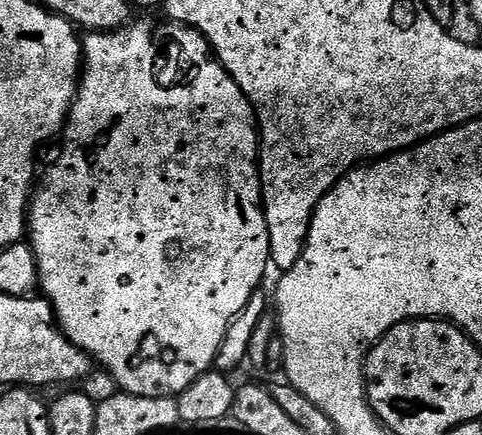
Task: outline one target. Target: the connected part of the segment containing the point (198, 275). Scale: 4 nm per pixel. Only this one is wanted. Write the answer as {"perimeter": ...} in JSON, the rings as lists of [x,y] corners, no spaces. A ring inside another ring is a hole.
{"perimeter":[[[135,21],[135,22],[134,22],[134,23],[133,23],[133,24],[127,24],[127,25],[125,25],[125,26],[123,26],[123,27],[122,27],[122,29],[121,29],[121,30],[104,30],[104,31],[101,31],[101,32],[90,32],[90,33],[87,33],[87,34],[86,34],[86,35],[85,35],[85,37],[83,37],[83,38],[82,38],[82,69],[81,69],[81,71],[80,71],[80,77],[79,77],[79,79],[78,79],[78,92],[77,92],[77,94],[75,94],[75,96],[74,96],[74,102],[73,102],[73,103],[72,103],[72,104],[71,104],[71,105],[70,105],[70,115],[68,115],[68,116],[67,116],[67,118],[66,118],[66,124],[65,124],[65,127],[64,127],[64,139],[65,139],[65,138],[66,138],[66,147],[64,147],[64,148],[63,148],[63,150],[62,150],[62,155],[60,155],[60,156],[59,156],[59,158],[58,158],[58,159],[56,159],[56,160],[55,160],[55,162],[54,162],[54,167],[52,167],[52,168],[51,168],[51,170],[50,170],[50,171],[48,171],[48,172],[47,172],[47,174],[46,174],[46,175],[44,175],[44,176],[43,176],[43,178],[42,178],[42,175],[41,175],[41,178],[40,178],[40,181],[39,181],[39,182],[38,182],[38,183],[37,183],[37,186],[36,186],[36,189],[35,189],[35,190],[34,190],[34,191],[33,191],[33,194],[32,194],[32,201],[31,201],[31,203],[30,203],[30,209],[29,209],[29,211],[28,211],[28,244],[29,244],[29,245],[30,245],[30,247],[31,247],[31,248],[32,248],[32,249],[33,249],[33,250],[34,250],[34,255],[35,255],[35,256],[36,256],[36,264],[37,264],[37,265],[38,265],[38,285],[39,285],[39,287],[40,287],[40,290],[41,290],[41,293],[42,293],[42,294],[43,294],[43,295],[44,295],[44,297],[45,297],[45,299],[46,299],[46,301],[47,301],[47,302],[49,302],[49,303],[50,303],[50,305],[51,305],[51,306],[53,306],[53,307],[54,307],[54,317],[55,317],[55,319],[56,319],[56,321],[57,321],[57,323],[58,323],[58,325],[59,325],[59,326],[61,326],[61,327],[62,327],[62,330],[63,330],[63,331],[64,331],[64,333],[65,333],[65,334],[66,334],[66,336],[67,336],[67,338],[69,338],[69,340],[70,340],[70,342],[71,342],[71,343],[72,343],[72,344],[76,344],[76,348],[80,348],[80,349],[81,349],[81,350],[82,350],[82,351],[84,351],[84,353],[86,353],[86,354],[88,354],[88,355],[90,355],[90,357],[91,357],[91,359],[93,359],[93,361],[94,361],[94,362],[95,362],[95,363],[97,363],[97,365],[98,365],[98,366],[99,366],[99,367],[101,367],[101,369],[103,369],[103,370],[107,370],[107,371],[109,371],[109,372],[110,372],[110,374],[111,374],[111,375],[112,375],[112,376],[114,376],[114,377],[115,377],[115,379],[116,379],[116,381],[118,381],[118,389],[119,389],[119,391],[122,391],[122,392],[125,392],[125,393],[127,393],[127,394],[135,394],[135,395],[136,395],[136,396],[144,396],[144,397],[145,397],[145,398],[173,398],[173,397],[175,397],[175,396],[177,396],[177,395],[179,395],[179,394],[183,394],[183,392],[184,392],[184,391],[185,391],[185,390],[187,390],[187,389],[188,389],[188,387],[189,387],[189,386],[191,386],[191,384],[192,384],[192,383],[193,383],[193,382],[194,382],[194,381],[195,381],[195,380],[196,380],[196,379],[198,379],[198,377],[199,377],[199,376],[201,376],[201,375],[202,375],[202,374],[205,374],[205,373],[207,373],[207,371],[209,371],[209,370],[210,370],[210,369],[211,369],[211,367],[213,367],[213,366],[214,366],[214,361],[215,361],[215,360],[216,360],[216,356],[217,356],[217,355],[218,355],[218,349],[219,349],[219,348],[220,348],[220,344],[221,344],[221,343],[222,343],[222,341],[223,341],[223,340],[224,340],[224,336],[225,336],[225,335],[226,335],[226,333],[227,333],[227,332],[228,332],[228,328],[229,328],[229,327],[230,327],[230,325],[231,325],[231,324],[232,324],[232,320],[236,320],[236,316],[240,316],[240,312],[244,312],[244,308],[245,308],[245,307],[246,307],[246,305],[247,305],[247,304],[248,304],[248,300],[252,300],[252,296],[253,296],[253,295],[254,295],[254,294],[256,294],[256,293],[259,293],[259,290],[260,290],[260,287],[261,287],[261,286],[258,286],[258,285],[260,285],[260,284],[261,284],[261,282],[262,282],[262,277],[264,277],[264,276],[265,276],[265,274],[266,274],[266,266],[267,266],[267,267],[269,267],[269,266],[270,266],[270,265],[271,265],[271,261],[270,261],[270,241],[269,241],[269,240],[268,240],[268,224],[267,224],[267,223],[266,223],[266,210],[265,210],[265,209],[264,209],[264,207],[262,207],[262,175],[261,175],[261,173],[260,173],[260,135],[259,135],[259,133],[258,133],[258,120],[257,120],[257,118],[255,118],[255,116],[254,116],[254,105],[252,105],[252,103],[250,103],[250,101],[248,101],[248,100],[247,100],[247,98],[246,98],[246,97],[245,97],[245,96],[244,96],[244,92],[243,92],[243,91],[242,91],[242,90],[241,90],[241,89],[240,89],[240,87],[238,87],[238,85],[237,85],[237,84],[236,84],[236,80],[232,80],[232,76],[231,76],[231,75],[230,75],[230,73],[229,73],[229,72],[227,72],[227,70],[225,70],[225,69],[224,69],[224,68],[223,68],[223,66],[222,66],[222,63],[221,63],[221,62],[219,62],[219,61],[218,61],[218,59],[217,59],[217,58],[215,58],[215,57],[214,57],[214,51],[213,51],[213,50],[211,50],[211,49],[210,49],[210,41],[209,41],[209,40],[208,40],[208,39],[206,39],[206,38],[205,38],[205,36],[203,36],[203,35],[202,35],[202,33],[200,33],[200,32],[199,32],[199,31],[198,31],[198,30],[194,30],[194,29],[193,29],[193,28],[192,28],[192,27],[190,27],[190,26],[183,26],[183,25],[181,25],[181,24],[174,24],[174,25],[171,25],[171,26],[170,26],[170,27],[169,27],[169,28],[170,28],[170,29],[171,29],[171,30],[170,30],[170,34],[171,34],[171,36],[172,36],[172,37],[174,37],[174,42],[175,42],[175,44],[176,44],[176,45],[178,45],[178,46],[182,46],[182,50],[183,50],[183,52],[184,52],[184,53],[186,53],[186,55],[184,55],[184,56],[183,56],[183,58],[182,58],[182,66],[183,66],[183,68],[184,68],[184,69],[186,69],[186,74],[187,74],[187,76],[188,76],[188,77],[190,77],[190,79],[188,79],[188,80],[187,80],[187,82],[186,82],[186,83],[184,83],[184,84],[183,84],[183,86],[170,86],[170,87],[166,87],[166,86],[161,86],[161,84],[160,84],[160,83],[158,83],[158,82],[157,82],[157,80],[156,80],[156,79],[154,79],[154,34],[153,34],[153,32],[152,32],[152,31],[150,31],[150,30],[149,30],[149,28],[148,28],[148,27],[146,27],[146,26],[145,26],[145,24],[144,24],[144,23],[142,23],[142,22],[138,22],[138,23],[136,23],[136,22],[137,22],[137,21]],[[145,338],[155,338],[155,340],[156,340],[156,341],[158,341],[158,342],[159,342],[159,344],[160,344],[160,345],[162,345],[162,346],[167,346],[167,348],[168,348],[168,349],[170,349],[170,350],[171,350],[171,352],[172,352],[172,353],[174,353],[174,358],[175,358],[175,360],[176,360],[176,361],[178,361],[178,362],[174,362],[174,363],[172,363],[172,364],[171,364],[171,366],[166,366],[166,367],[164,367],[164,368],[163,368],[163,370],[162,370],[162,371],[160,371],[160,372],[159,372],[159,374],[146,374],[146,370],[145,370],[145,368],[144,368],[144,367],[142,367],[142,366],[130,366],[130,361],[132,361],[132,360],[133,360],[133,358],[134,358],[134,357],[136,357],[136,356],[137,356],[137,354],[138,354],[138,349],[140,349],[140,348],[141,348],[141,346],[142,346],[142,341],[144,341],[144,340],[145,340]]]}

